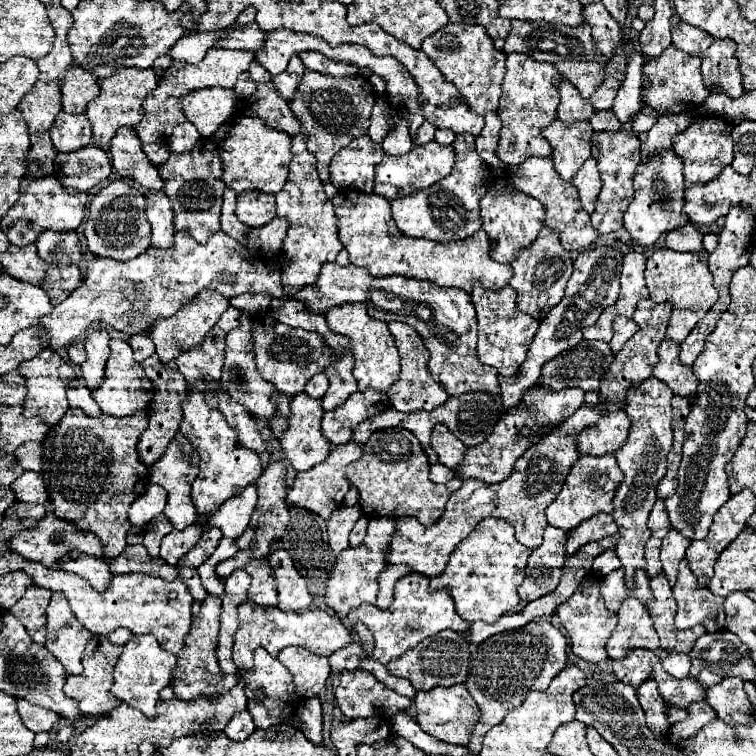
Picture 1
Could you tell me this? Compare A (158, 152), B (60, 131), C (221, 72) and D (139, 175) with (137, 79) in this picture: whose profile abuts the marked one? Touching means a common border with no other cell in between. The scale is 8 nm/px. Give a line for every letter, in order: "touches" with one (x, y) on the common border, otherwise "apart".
A: apart
B: touches (91, 127)
C: touches (143, 102)
D: touches (117, 128)

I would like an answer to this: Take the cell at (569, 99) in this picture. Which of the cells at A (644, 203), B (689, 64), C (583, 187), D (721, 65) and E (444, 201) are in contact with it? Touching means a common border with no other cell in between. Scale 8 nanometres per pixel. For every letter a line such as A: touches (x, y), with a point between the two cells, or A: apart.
A: apart
B: apart
C: apart
D: apart
E: apart

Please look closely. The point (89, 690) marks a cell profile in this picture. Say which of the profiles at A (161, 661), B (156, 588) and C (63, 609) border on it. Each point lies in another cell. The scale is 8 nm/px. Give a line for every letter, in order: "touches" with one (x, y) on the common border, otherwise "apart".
A: touches (112, 678)
B: touches (100, 635)
C: touches (81, 659)

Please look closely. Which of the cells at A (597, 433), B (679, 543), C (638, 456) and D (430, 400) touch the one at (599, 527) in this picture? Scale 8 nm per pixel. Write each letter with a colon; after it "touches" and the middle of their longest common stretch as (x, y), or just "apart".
A: apart
B: apart
C: touches (615, 522)
D: apart

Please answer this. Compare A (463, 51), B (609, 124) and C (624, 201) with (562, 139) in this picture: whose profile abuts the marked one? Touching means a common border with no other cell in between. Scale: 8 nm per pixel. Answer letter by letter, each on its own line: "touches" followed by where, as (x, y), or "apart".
A: apart
B: touches (591, 126)
C: touches (591, 144)

